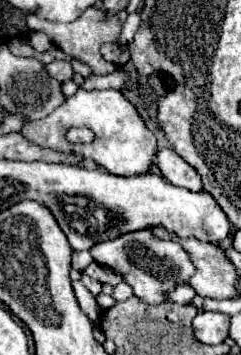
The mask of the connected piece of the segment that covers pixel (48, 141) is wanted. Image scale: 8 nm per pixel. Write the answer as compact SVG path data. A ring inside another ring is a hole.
M78 90L46 118L26 122L20 132L22 136L26 136L26 140L38 144L40 148L90 156L90 160L94 160L98 168L114 176L136 176L148 172L156 154L156 136L144 126L136 108L122 96L120 90ZM72 126L88 126L96 134L96 140L92 144L70 144L64 134Z

